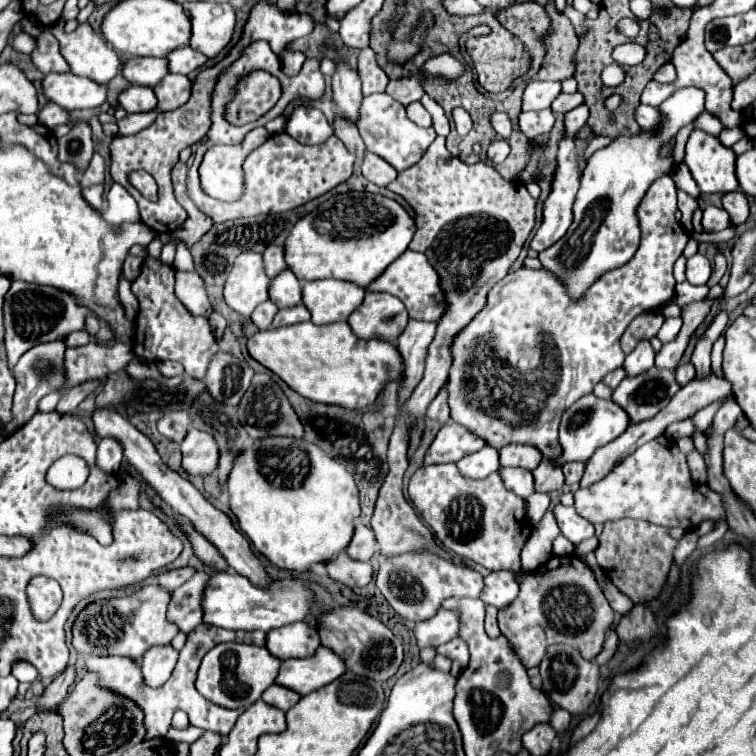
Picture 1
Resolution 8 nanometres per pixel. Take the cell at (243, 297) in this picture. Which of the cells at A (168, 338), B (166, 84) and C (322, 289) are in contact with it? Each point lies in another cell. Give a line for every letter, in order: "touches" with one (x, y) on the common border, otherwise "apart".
A: apart
B: apart
C: apart

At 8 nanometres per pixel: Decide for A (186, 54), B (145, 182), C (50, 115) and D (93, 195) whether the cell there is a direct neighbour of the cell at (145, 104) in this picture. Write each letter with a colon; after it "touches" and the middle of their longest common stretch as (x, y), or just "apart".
A: apart
B: apart
C: apart
D: apart

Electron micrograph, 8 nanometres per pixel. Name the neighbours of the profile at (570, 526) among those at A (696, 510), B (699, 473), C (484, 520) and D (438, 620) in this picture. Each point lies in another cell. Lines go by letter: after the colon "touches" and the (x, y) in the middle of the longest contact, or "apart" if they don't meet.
A: touches (582, 516)
B: apart
C: apart
D: apart

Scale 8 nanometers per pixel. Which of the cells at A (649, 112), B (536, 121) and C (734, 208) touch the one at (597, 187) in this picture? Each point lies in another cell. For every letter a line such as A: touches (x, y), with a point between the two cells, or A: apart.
A: touches (659, 123)
B: apart
C: apart

